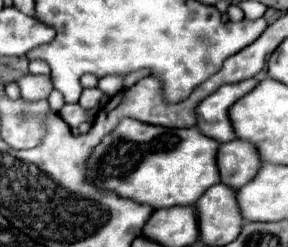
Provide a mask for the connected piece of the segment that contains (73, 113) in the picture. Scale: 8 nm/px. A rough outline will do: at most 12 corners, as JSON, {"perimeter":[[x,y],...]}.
{"perimeter":[[64,104],[58,114],[72,130],[92,122],[94,110]]}

